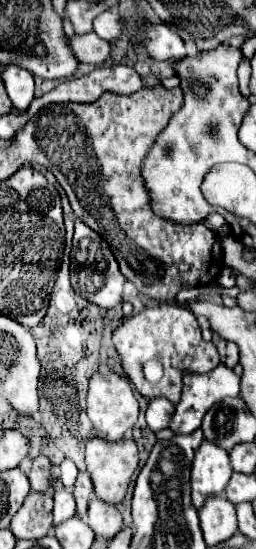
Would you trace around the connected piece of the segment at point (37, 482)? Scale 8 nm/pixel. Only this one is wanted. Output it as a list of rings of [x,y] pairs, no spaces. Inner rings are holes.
[[[38,455],[38,457],[34,459],[32,469],[30,469],[30,473],[28,473],[28,479],[30,479],[30,485],[32,485],[34,491],[46,491],[46,493],[50,493],[50,489],[48,489],[50,467],[52,467],[52,465],[50,465],[48,457]]]

